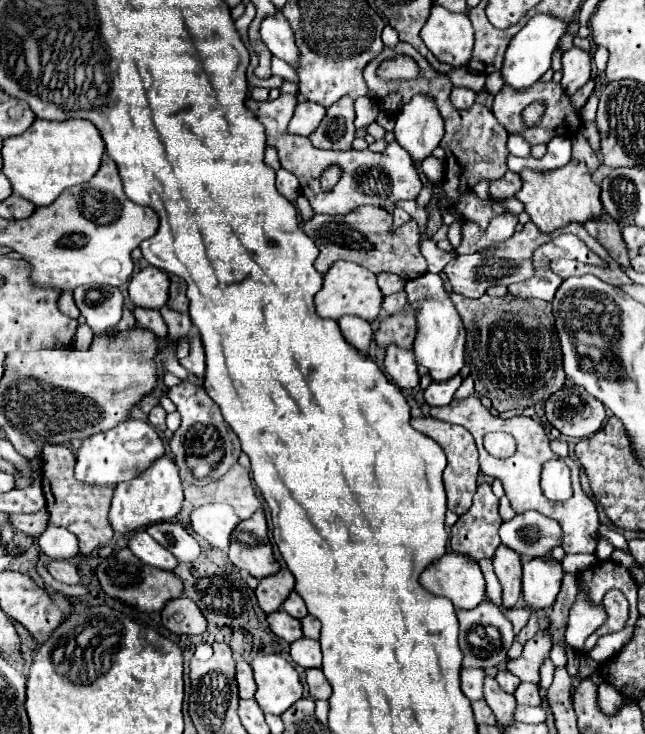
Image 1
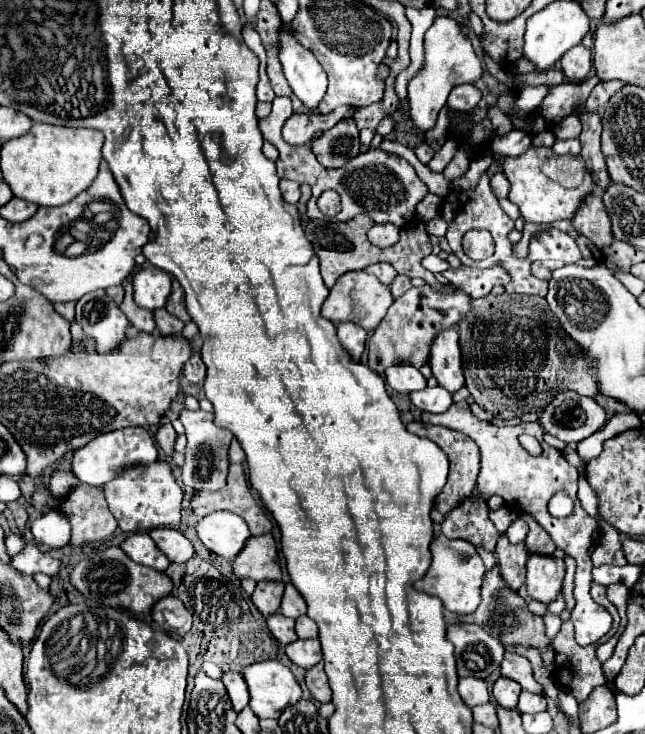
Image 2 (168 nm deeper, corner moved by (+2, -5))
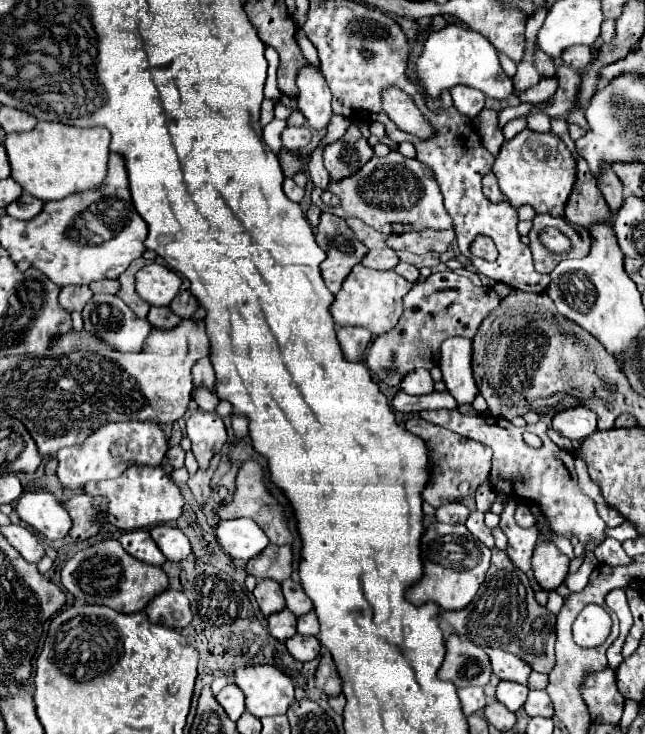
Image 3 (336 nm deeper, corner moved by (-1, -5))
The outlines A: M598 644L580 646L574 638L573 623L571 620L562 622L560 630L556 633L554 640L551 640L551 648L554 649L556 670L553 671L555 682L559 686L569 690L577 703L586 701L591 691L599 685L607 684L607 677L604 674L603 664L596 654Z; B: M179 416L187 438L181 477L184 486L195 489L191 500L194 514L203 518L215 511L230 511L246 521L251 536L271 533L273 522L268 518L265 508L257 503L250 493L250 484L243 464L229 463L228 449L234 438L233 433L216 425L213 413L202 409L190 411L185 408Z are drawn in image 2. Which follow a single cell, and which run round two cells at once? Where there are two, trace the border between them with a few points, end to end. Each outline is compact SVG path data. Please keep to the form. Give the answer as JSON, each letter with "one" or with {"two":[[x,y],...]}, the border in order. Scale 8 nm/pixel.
{"A":"one","B":{"two":[[229,463],[225,484],[220,489],[195,492]]}}

